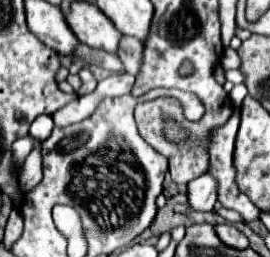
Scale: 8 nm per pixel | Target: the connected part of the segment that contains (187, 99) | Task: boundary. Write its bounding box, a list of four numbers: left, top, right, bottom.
[141,89,205,119]

